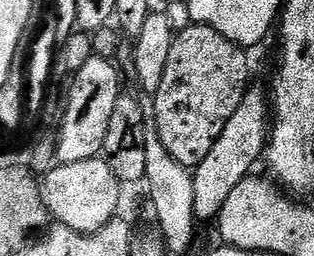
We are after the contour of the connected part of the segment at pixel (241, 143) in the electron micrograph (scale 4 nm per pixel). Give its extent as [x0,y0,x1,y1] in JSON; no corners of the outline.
[193,86,269,221]

